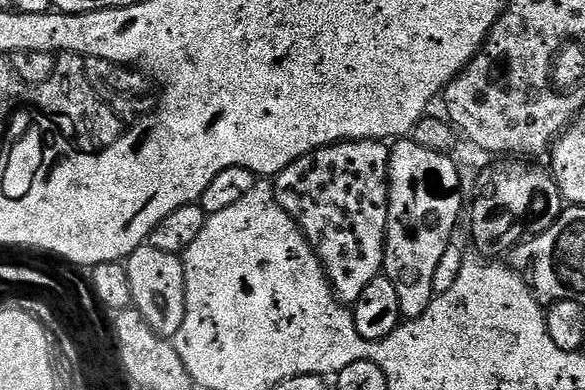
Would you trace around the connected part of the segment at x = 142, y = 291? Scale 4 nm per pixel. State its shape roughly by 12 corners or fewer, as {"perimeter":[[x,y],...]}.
{"perimeter":[[144,243],[125,258],[132,306],[156,335],[185,323],[182,256]]}

